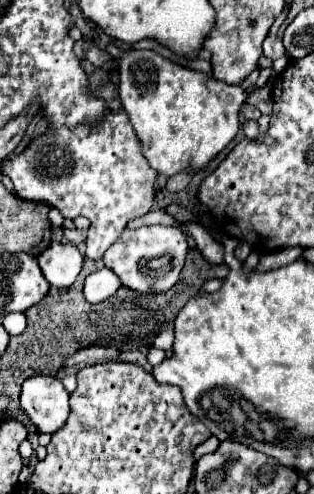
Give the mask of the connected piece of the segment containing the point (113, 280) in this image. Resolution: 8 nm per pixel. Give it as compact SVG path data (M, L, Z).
M99 269L85 279L83 293L87 295L89 303L103 303L111 295L115 295L119 285L121 283L119 277L115 277L115 273L111 273L109 269Z

